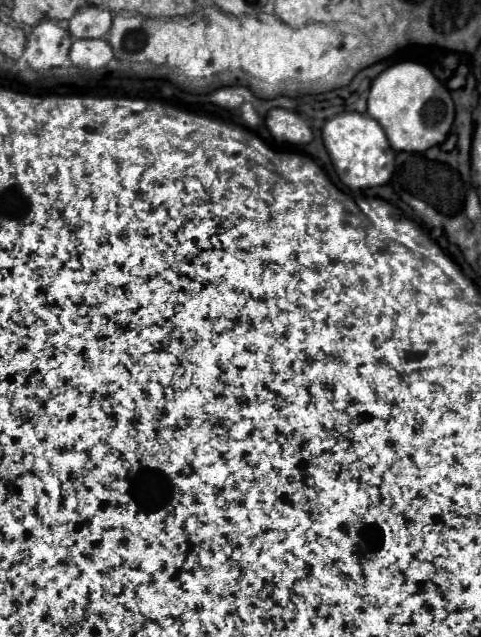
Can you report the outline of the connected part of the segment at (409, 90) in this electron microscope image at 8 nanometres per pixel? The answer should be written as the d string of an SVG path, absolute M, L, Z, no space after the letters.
M399 62L383 70L373 80L367 114L381 124L393 150L425 152L445 142L453 124L455 106L449 90L431 74L427 66L417 62Z

